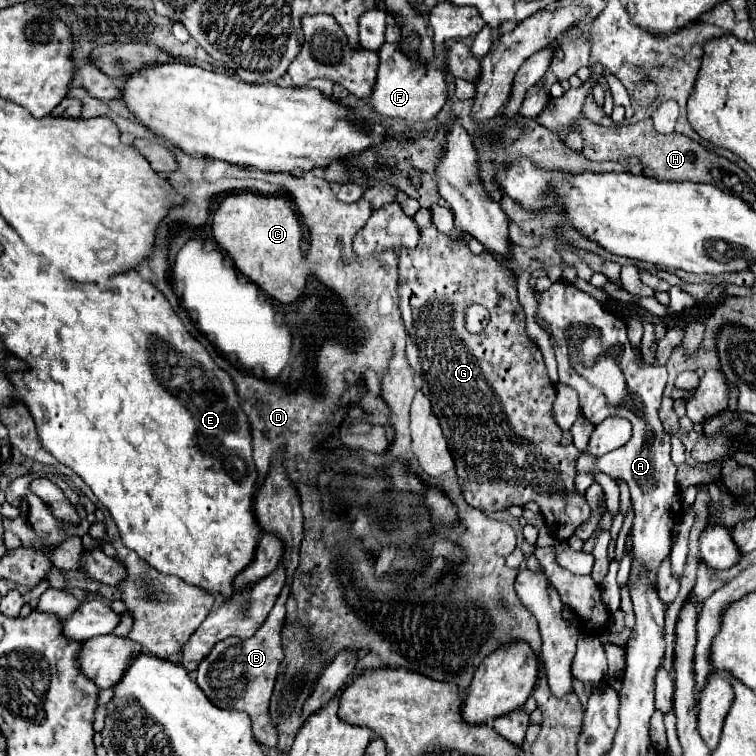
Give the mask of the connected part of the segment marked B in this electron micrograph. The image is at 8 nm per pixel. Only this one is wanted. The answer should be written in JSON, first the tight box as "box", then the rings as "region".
{"box":[194,586,290,746],"region":[[[286,586],[280,592],[280,598],[276,600],[272,612],[268,614],[268,620],[252,638],[232,636],[232,638],[220,640],[194,672],[196,684],[204,690],[210,702],[214,702],[218,708],[224,708],[224,710],[242,710],[252,718],[254,738],[264,746],[276,746],[276,730],[268,716],[268,704],[270,704],[280,660],[284,658],[282,646],[280,646],[280,630],[286,618],[288,594],[290,594],[290,588]]]}

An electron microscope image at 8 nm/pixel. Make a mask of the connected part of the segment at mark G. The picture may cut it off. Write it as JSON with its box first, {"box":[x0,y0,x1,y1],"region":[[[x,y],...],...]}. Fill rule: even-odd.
{"box":[398,226,590,542],"region":[[[426,226],[426,228],[420,230],[420,242],[418,242],[416,250],[406,250],[406,248],[400,250],[400,272],[398,274],[400,274],[400,284],[398,284],[400,312],[402,312],[406,334],[408,334],[406,358],[408,358],[408,364],[412,366],[412,370],[420,376],[420,390],[432,402],[432,410],[434,410],[434,414],[440,420],[440,426],[444,430],[444,436],[448,440],[450,452],[452,452],[454,462],[456,462],[458,478],[462,480],[462,492],[464,492],[466,502],[470,506],[478,508],[478,510],[484,510],[484,512],[500,512],[500,510],[506,510],[510,506],[524,506],[526,502],[536,502],[540,506],[540,512],[546,518],[550,534],[556,536],[562,542],[568,542],[568,538],[574,536],[578,526],[582,526],[590,518],[590,508],[588,508],[586,498],[574,488],[574,478],[576,478],[574,464],[580,458],[580,450],[576,446],[562,448],[558,444],[560,436],[562,436],[562,430],[556,424],[554,414],[552,414],[552,404],[554,404],[554,398],[556,398],[556,388],[554,388],[554,384],[548,378],[548,372],[546,372],[546,366],[544,366],[544,360],[542,360],[542,352],[538,350],[538,346],[524,332],[524,310],[522,310],[522,304],[518,300],[518,276],[512,270],[508,270],[502,262],[498,262],[492,254],[482,252],[480,256],[474,256],[468,250],[468,246],[454,244],[448,236],[438,232],[434,226]],[[468,304],[482,304],[490,312],[490,322],[488,322],[486,330],[482,334],[478,334],[478,336],[472,336],[472,334],[468,334],[464,330],[464,316],[462,316],[462,312],[464,312],[464,308]]]}

